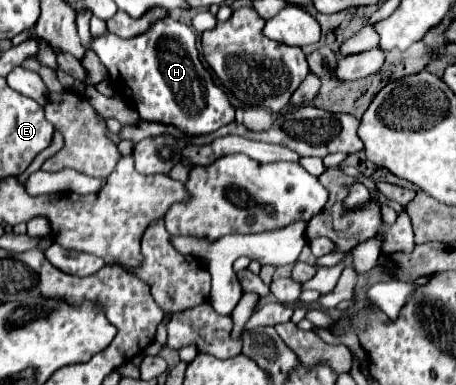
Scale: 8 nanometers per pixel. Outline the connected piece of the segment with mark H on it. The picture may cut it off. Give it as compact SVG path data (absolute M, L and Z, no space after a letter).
M163 17L153 29L131 39L121 39L115 33L93 39L93 51L107 67L109 85L123 99L133 99L143 121L175 125L185 135L195 137L209 135L235 121L233 105L201 65L195 43L195 33L185 23Z

